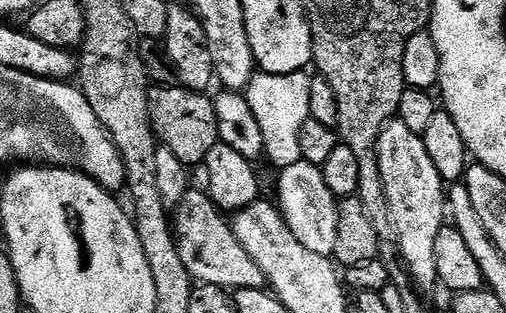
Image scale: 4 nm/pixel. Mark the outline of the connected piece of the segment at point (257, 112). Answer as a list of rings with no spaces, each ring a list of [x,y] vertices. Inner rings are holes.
[[[296,70],[292,74],[253,73],[248,81],[246,97],[250,104],[250,112],[254,112],[254,120],[258,120],[258,128],[262,128],[264,152],[267,161],[272,161],[276,168],[283,168],[301,161],[298,148],[298,132],[302,132],[302,124],[310,117],[310,84],[312,78],[304,70]]]

